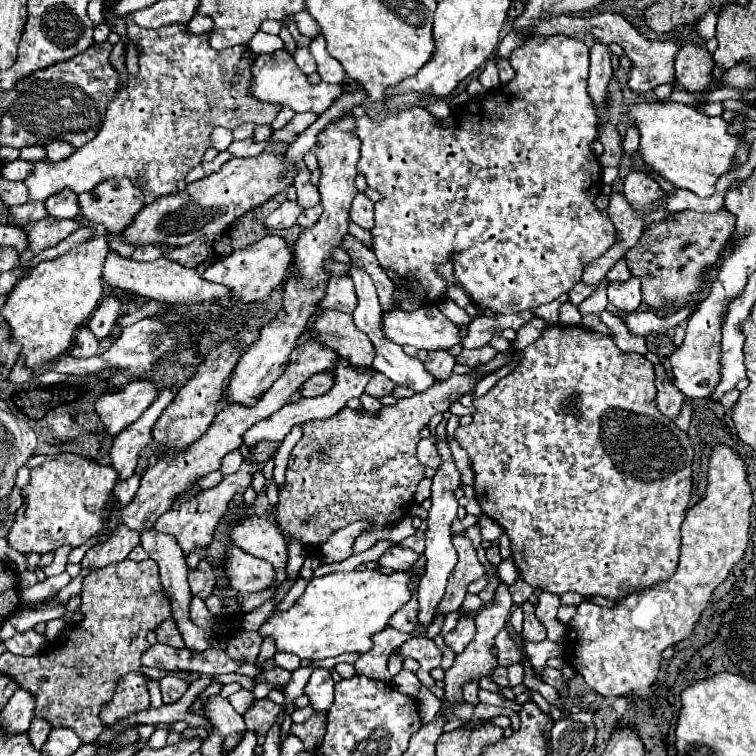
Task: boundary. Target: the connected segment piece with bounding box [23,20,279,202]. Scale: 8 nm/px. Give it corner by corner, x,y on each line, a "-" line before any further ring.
127,20
127,34
129,38
141,48
139,56
139,76
131,78
125,86
117,88
115,98
107,106
105,120
97,136
87,142
85,146
77,148
69,158
61,162
39,160
33,162
31,174
23,180
29,188
29,200
45,202
49,196
71,190
75,194
89,192
97,184
111,180
111,178
129,178
135,186
139,186
147,198
157,198
165,194
177,192
177,182
201,162
203,152
209,148
209,132
213,126
225,126
233,130
243,122
255,124
271,124
279,114
279,108
273,104
263,104
255,100
249,92
251,80
251,62
255,54
249,58
243,56
249,46
233,46
223,50
213,50
209,46
207,34
189,34
185,32
183,24
171,24
157,30
145,30

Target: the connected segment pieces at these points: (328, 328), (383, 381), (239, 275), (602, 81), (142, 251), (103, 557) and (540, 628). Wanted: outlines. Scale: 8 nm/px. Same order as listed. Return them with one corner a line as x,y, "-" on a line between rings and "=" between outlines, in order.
321,310
313,316
311,334
317,342
333,348
341,358
349,360
353,366
371,366
375,350
355,324
351,314
343,314
337,310
=
373,372
371,380
369,380
367,388
365,388
365,392
371,394
371,396
375,396
375,398
381,398
381,396
393,394
393,390
395,390
393,380
389,380
389,378
387,378
385,374
381,374
381,372
=
267,234
259,242
247,246
247,248
235,250
231,256
211,264
203,272
203,276
205,276
205,280
211,280
211,282
231,288
235,294
235,300
255,302
255,300
265,300
271,294
271,290
283,286
291,274
291,270
289,270
291,266
293,266
291,242
287,242
285,238
281,238
277,234
=
595,38
591,50
591,70
589,70
589,96
593,98
595,106
601,108
605,104
605,92
607,92
607,82
613,76
611,68
611,58
609,58
609,48
=
139,246
131,258
139,260
139,262
145,262
145,260
155,260
155,258
161,258
163,256
163,250
157,248
157,246
=
119,526
105,544
97,544
85,554
85,558
81,560
81,568
95,570
109,564
119,564
137,544
139,544
139,534
125,526
=
526,602
522,605
523,610
523,637
530,642
540,642
546,638
547,631
535,614
535,607

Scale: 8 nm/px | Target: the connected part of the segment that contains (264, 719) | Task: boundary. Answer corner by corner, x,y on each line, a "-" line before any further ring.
261,698
249,706
249,710
243,714
243,720
247,724
247,730
255,734
267,734
267,730
277,722
281,712
283,706
271,702
269,698

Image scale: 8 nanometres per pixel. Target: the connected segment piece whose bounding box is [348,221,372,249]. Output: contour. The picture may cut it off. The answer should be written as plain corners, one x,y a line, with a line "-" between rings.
351,221
349,223
348,232
356,239
361,241
367,248
371,249
372,236
370,231
368,232

